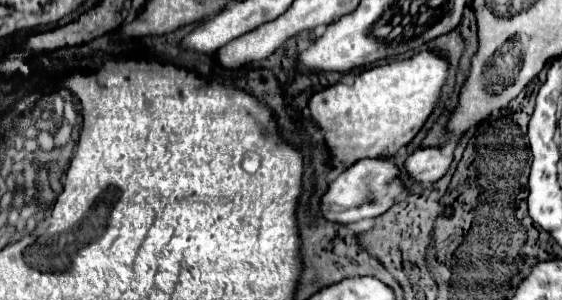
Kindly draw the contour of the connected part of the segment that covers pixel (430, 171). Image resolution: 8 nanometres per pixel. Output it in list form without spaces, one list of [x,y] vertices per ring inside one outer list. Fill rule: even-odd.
[[[442,146],[418,148],[406,160],[406,168],[410,176],[422,184],[440,180],[448,172],[450,164],[452,164],[452,156],[448,156]]]

